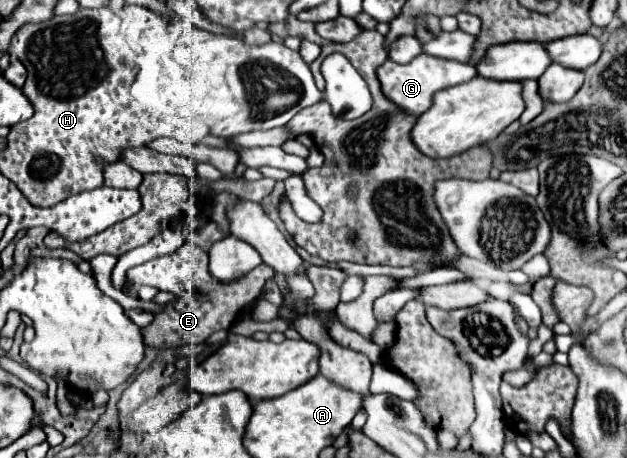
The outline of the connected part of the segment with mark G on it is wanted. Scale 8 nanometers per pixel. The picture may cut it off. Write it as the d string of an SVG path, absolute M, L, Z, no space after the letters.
M420 53L414 61L406 63L406 65L398 65L390 59L384 61L382 67L376 69L378 73L378 81L382 85L382 93L394 103L398 105L404 113L412 115L412 117L418 117L422 115L426 109L430 109L430 103L432 103L432 95L440 89L446 89L446 87L452 87L452 85L458 85L458 83L466 83L470 81L474 75L476 75L476 69L474 65L470 63L458 63L458 61L450 61L450 59L440 59L440 57L434 57L434 55L426 55L426 53Z

